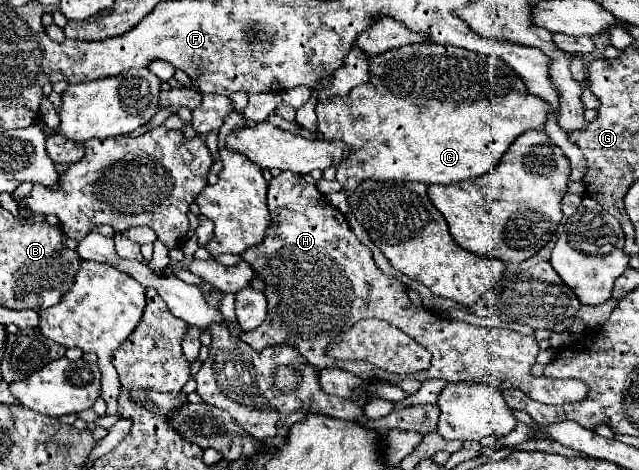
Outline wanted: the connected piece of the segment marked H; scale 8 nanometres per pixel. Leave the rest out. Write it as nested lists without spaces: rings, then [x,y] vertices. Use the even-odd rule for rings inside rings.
[[[283,171],[273,177],[269,183],[267,205],[275,223],[267,229],[267,235],[259,245],[243,253],[243,259],[253,267],[255,275],[265,281],[265,297],[269,303],[265,321],[257,329],[239,335],[255,351],[291,343],[291,347],[295,347],[317,371],[339,367],[361,379],[401,383],[405,375],[387,373],[367,361],[343,361],[327,355],[327,345],[335,335],[351,329],[351,325],[361,319],[375,317],[399,327],[433,355],[431,367],[417,373],[419,381],[445,379],[449,383],[489,383],[499,389],[521,389],[531,399],[547,405],[573,403],[587,395],[587,385],[577,379],[531,377],[529,369],[539,353],[533,335],[521,335],[499,327],[479,327],[465,321],[449,321],[427,309],[415,309],[407,289],[375,265],[369,247],[361,245],[343,213],[331,207],[317,187],[305,181],[303,175]]]

